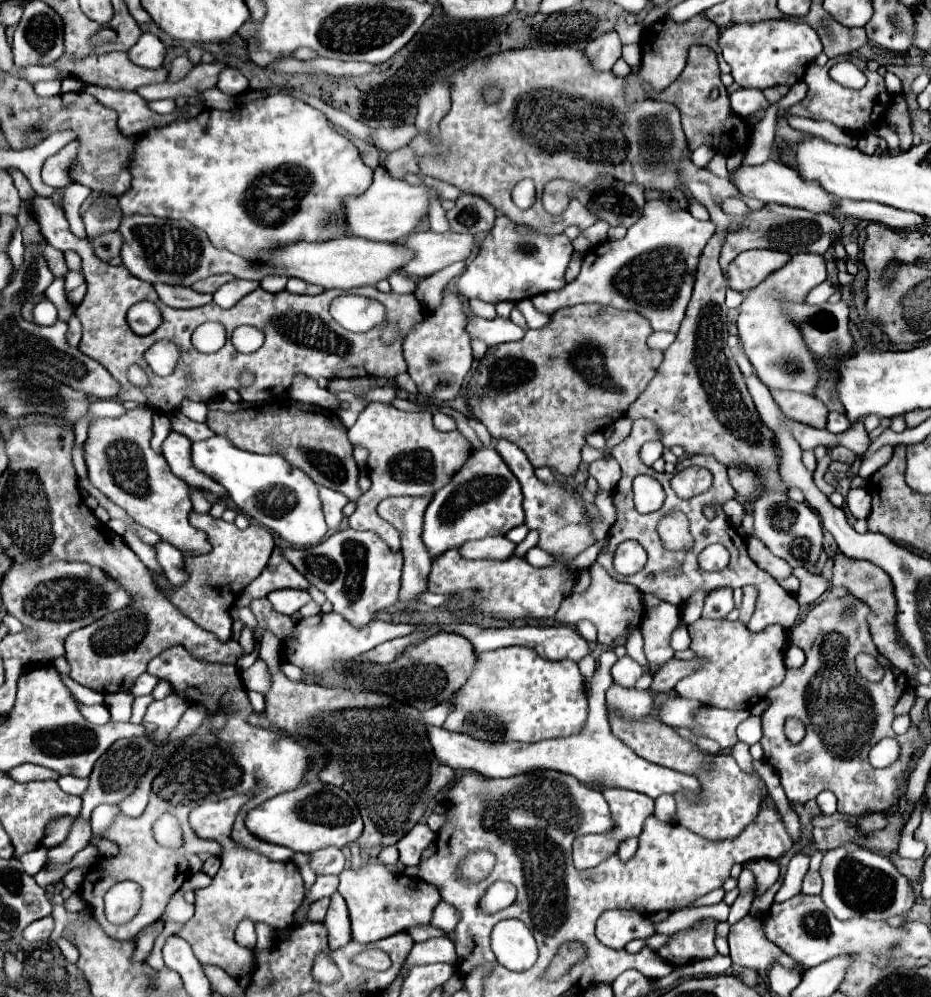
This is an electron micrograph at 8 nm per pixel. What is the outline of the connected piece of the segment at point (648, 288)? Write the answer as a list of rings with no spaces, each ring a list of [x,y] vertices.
[[[651,200],[625,238],[605,240],[583,258],[579,276],[567,288],[539,294],[533,304],[539,312],[553,314],[575,304],[595,302],[619,310],[633,310],[649,320],[653,330],[677,334],[693,292],[695,270],[707,240],[715,234],[711,220],[699,222],[687,210],[671,208],[665,200]]]

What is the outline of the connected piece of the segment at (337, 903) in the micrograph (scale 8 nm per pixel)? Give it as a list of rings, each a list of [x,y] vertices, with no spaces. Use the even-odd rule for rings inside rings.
[[[339,892],[331,896],[331,908],[323,920],[329,930],[329,948],[341,948],[343,944],[351,942],[351,920],[349,910]]]

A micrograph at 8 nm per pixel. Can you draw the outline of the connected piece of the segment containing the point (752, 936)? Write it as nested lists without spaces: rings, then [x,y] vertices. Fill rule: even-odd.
[[[745,916],[743,920],[731,926],[729,948],[731,948],[729,956],[733,964],[739,966],[763,970],[775,962],[781,962],[787,968],[805,970],[801,964],[791,960],[791,956],[783,954],[773,942],[767,940],[767,936],[763,934],[763,924],[755,916]]]

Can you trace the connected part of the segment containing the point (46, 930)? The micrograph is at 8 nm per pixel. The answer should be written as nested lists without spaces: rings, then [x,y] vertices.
[[[47,916],[43,920],[37,920],[35,924],[29,924],[23,930],[23,938],[29,942],[41,942],[41,940],[49,940],[51,932],[53,932],[53,918]]]

